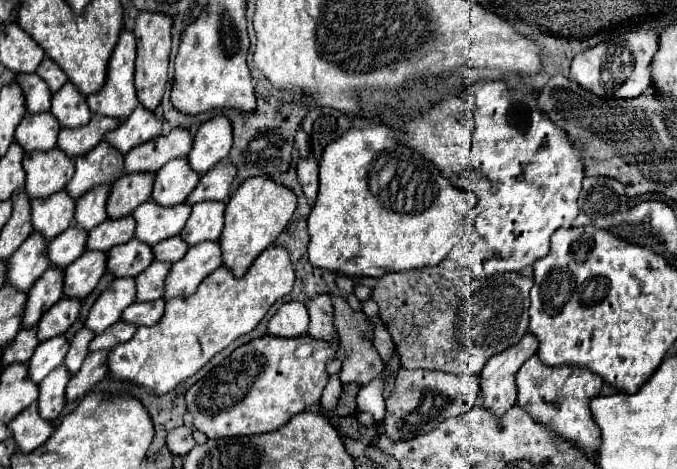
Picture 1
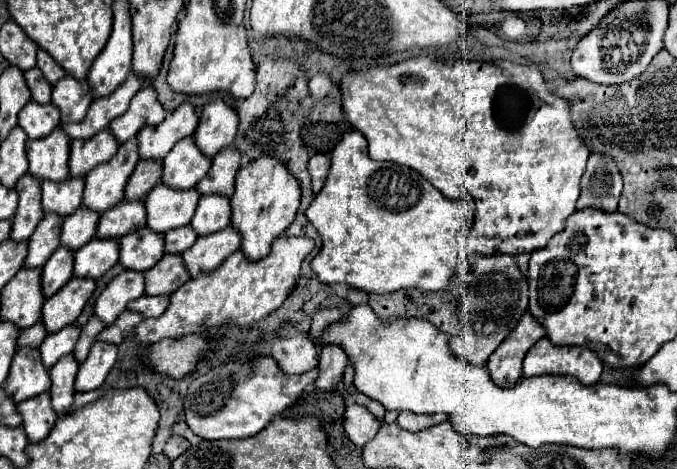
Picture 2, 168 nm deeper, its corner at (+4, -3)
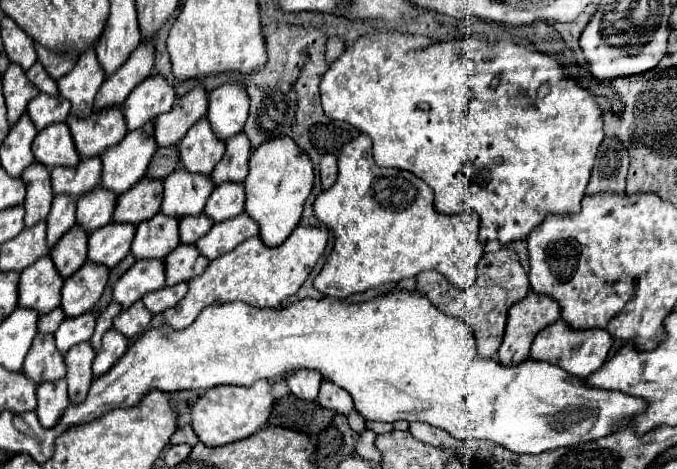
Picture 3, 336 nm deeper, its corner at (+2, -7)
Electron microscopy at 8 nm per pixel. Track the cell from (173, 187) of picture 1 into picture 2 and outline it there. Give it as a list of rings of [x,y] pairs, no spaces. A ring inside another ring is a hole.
[[[190,138],[180,140],[162,162],[162,184],[174,190],[194,188],[210,170],[210,158],[200,154]]]

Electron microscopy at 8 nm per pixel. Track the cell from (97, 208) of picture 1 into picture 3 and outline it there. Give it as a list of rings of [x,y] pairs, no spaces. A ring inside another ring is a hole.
[[[154,122],[128,132],[118,146],[112,146],[112,150],[102,154],[102,186],[116,194],[130,190],[134,182],[146,174],[156,148]]]

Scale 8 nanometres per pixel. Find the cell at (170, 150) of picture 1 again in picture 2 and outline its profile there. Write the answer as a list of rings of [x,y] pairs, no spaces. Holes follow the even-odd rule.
[[[190,104],[178,106],[160,126],[146,126],[136,136],[138,140],[138,154],[142,160],[164,160],[164,156],[180,142],[194,134],[198,126],[198,116]]]

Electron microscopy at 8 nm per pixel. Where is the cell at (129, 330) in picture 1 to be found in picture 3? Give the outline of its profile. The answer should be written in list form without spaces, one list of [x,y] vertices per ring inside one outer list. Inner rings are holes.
[[[138,300],[138,302],[134,302],[130,308],[122,310],[122,312],[114,318],[114,328],[116,328],[118,332],[122,332],[124,336],[132,338],[132,336],[136,336],[136,334],[140,334],[140,332],[146,330],[146,326],[150,324],[150,318],[152,318],[152,314],[150,314],[150,312],[146,310],[146,306]]]

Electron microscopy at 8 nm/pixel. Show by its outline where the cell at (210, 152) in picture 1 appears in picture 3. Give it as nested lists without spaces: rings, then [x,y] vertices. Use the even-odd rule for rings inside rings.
[[[226,82],[210,92],[208,120],[220,140],[238,134],[248,118],[250,98],[238,82]]]

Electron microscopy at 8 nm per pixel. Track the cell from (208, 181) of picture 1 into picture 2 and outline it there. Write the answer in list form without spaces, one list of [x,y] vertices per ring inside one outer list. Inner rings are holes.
[[[224,148],[216,158],[212,158],[212,166],[196,186],[200,196],[218,194],[218,196],[232,196],[234,194],[234,178],[240,170],[240,152],[234,148]]]

